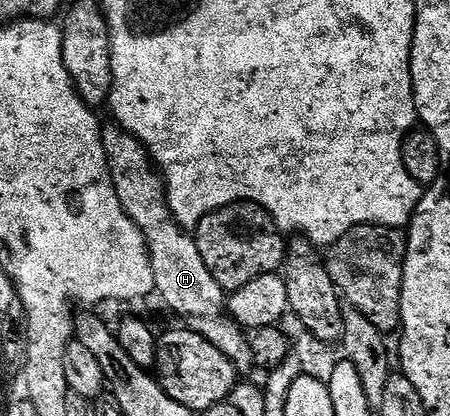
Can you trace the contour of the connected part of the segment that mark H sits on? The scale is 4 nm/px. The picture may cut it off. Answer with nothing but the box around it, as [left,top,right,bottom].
[102,123,255,375]

